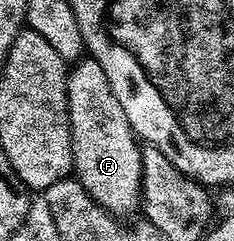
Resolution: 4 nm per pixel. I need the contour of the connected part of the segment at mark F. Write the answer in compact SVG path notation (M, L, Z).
M82 57L68 68L67 101L69 102L69 128L73 142L72 174L78 183L83 185L86 193L96 201L102 209L111 215L126 217L138 214L141 205L141 148L131 125L127 121L127 113L123 113L123 105L115 98L111 89L111 81L107 81L107 73L103 73L103 65L92 57Z

